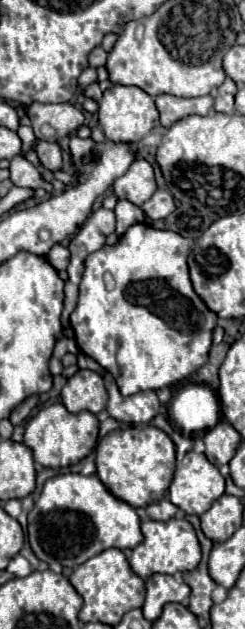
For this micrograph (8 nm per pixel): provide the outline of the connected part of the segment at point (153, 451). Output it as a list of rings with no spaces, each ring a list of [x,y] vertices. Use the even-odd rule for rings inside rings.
[[[132,425],[122,435],[100,439],[96,447],[96,473],[106,489],[132,507],[146,507],[160,501],[170,487],[174,475],[174,443],[154,425]]]

